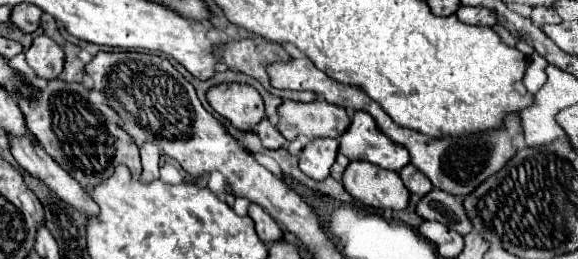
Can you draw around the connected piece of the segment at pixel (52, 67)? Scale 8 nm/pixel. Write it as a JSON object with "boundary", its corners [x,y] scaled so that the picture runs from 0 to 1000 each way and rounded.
{"boundary":[[[67,139],[57,154],[54,185],[43,201],[50,263],[61,293],[78,309],[95,309],[109,270],[109,193],[81,139]]]}

